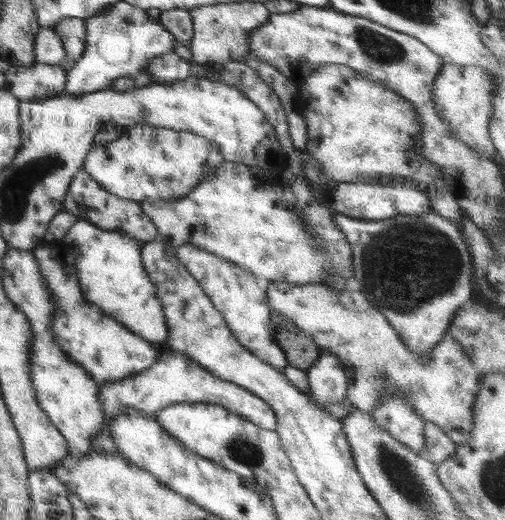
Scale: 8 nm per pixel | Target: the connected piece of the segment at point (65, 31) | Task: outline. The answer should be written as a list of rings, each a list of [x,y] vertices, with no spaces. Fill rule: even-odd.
[[[63,18],[54,27],[65,47],[63,68],[68,71],[85,52],[85,19]]]

